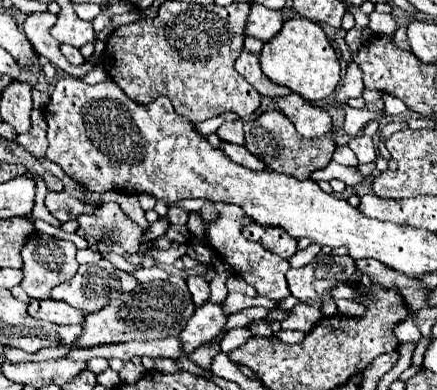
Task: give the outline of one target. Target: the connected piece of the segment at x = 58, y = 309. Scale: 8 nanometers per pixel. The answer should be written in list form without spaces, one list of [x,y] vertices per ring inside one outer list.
[[[43,299],[43,301],[31,301],[29,303],[29,315],[35,319],[43,319],[55,325],[73,325],[81,323],[85,313],[79,309],[73,309],[71,305],[63,301],[53,301],[53,299]]]

